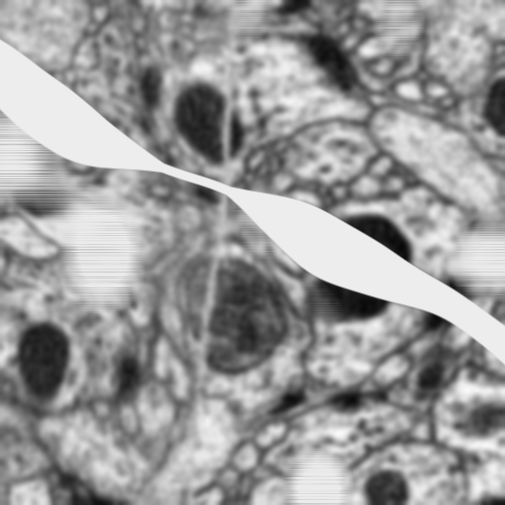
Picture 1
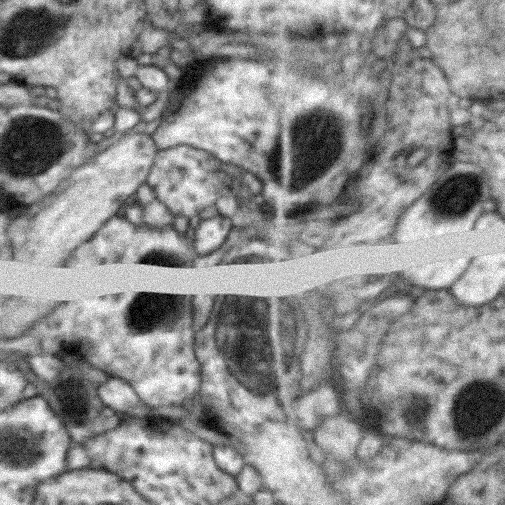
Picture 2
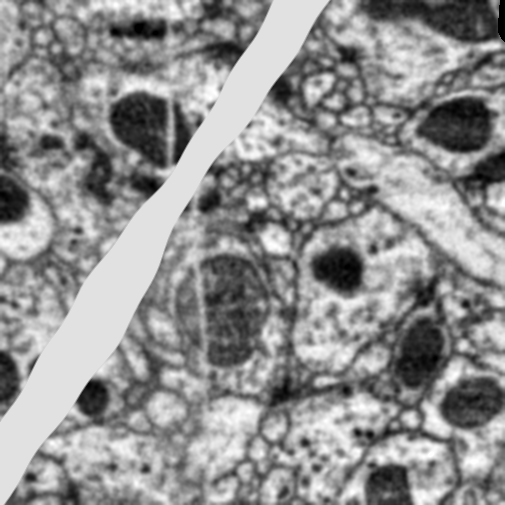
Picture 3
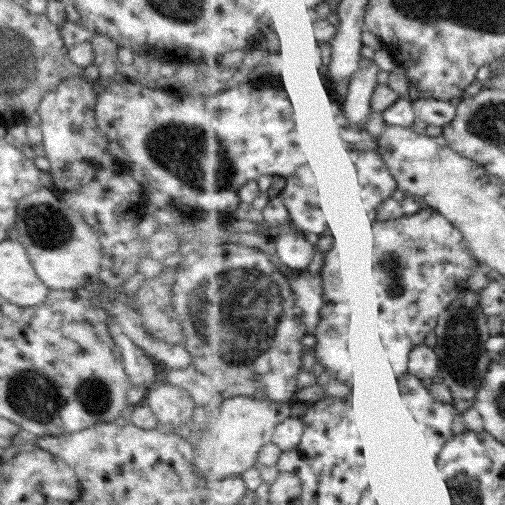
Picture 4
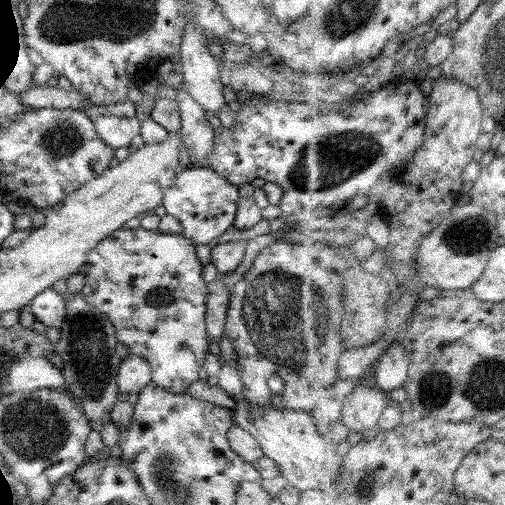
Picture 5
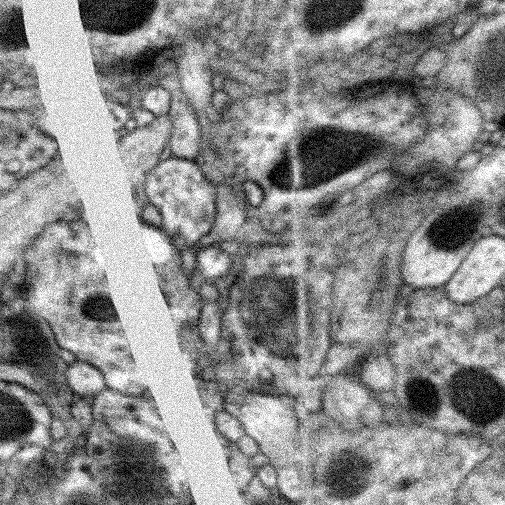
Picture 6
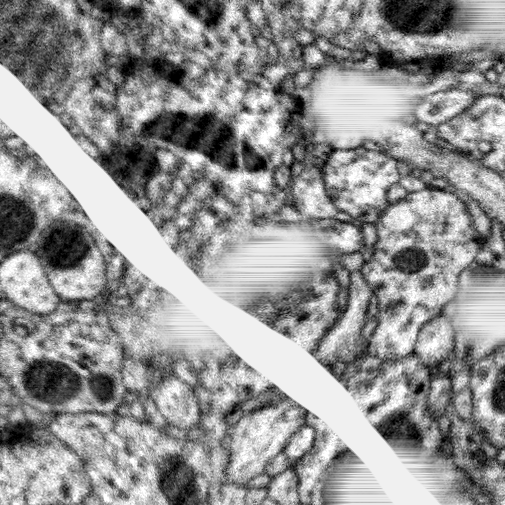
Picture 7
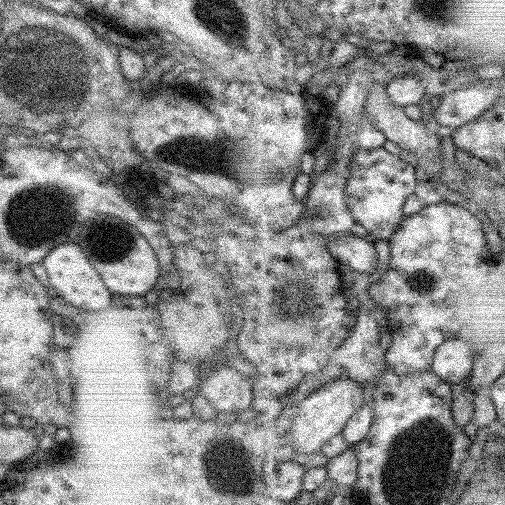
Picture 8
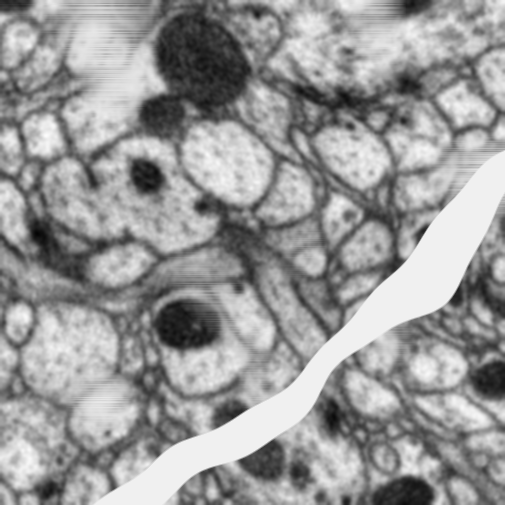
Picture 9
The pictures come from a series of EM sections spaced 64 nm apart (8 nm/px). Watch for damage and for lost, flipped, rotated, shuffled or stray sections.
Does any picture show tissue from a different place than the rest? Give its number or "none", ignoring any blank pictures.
9

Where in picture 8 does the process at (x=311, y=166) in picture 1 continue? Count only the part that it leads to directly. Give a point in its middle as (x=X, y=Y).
(x=381, y=183)

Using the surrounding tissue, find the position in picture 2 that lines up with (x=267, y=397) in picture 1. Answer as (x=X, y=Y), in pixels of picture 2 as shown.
(x=231, y=419)

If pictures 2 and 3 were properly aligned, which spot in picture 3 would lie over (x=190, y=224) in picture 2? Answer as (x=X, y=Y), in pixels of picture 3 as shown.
(x=297, y=227)

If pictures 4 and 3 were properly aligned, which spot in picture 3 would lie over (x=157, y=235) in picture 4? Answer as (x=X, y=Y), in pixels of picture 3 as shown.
(x=112, y=208)

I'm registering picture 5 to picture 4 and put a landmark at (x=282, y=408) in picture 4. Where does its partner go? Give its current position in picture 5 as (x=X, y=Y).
(x=250, y=418)

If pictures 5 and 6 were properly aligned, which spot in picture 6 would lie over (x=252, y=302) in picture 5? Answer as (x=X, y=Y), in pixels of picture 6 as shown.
(x=247, y=305)

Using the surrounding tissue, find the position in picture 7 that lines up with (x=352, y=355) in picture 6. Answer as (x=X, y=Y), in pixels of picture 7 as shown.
(x=160, y=358)

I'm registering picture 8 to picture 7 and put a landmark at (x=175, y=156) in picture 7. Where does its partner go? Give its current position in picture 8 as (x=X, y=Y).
(x=189, y=182)

